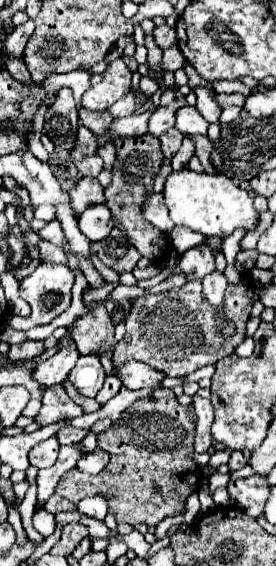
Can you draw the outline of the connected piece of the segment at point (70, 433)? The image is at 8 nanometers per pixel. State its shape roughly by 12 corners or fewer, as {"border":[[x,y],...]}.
{"border":[[63,427],[57,433],[61,445],[83,441],[89,429]]}

